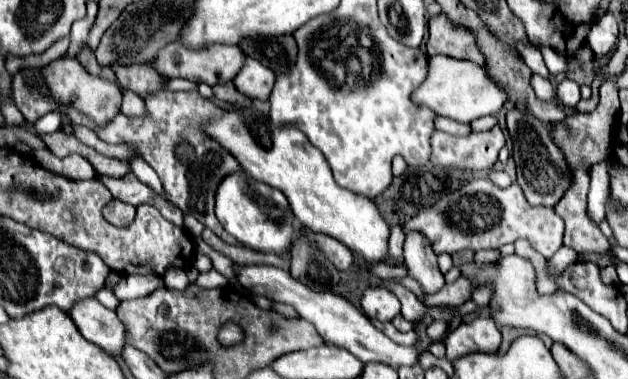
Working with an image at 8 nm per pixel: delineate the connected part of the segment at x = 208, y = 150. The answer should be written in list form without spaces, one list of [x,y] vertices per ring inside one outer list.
[[[196,90],[150,92],[144,94],[144,106],[144,116],[126,116],[120,112],[104,128],[98,128],[91,118],[70,106],[61,106],[61,111],[62,115],[72,118],[72,123],[94,128],[100,140],[108,144],[128,144],[142,160],[146,160],[156,170],[162,180],[162,188],[168,202],[178,206],[184,214],[190,214],[200,220],[224,242],[242,246],[218,224],[218,218],[214,214],[214,194],[220,178],[224,178],[224,174],[230,174],[232,170],[240,170],[240,166],[236,166],[236,160],[228,152],[220,150],[220,146],[216,146],[216,142],[206,138],[200,130],[200,124],[212,118],[212,114],[220,114],[220,108],[214,102],[202,98]]]

